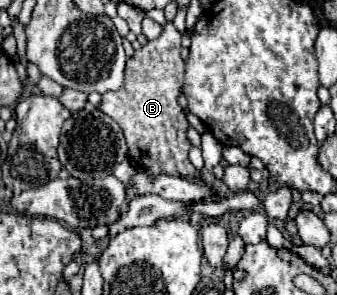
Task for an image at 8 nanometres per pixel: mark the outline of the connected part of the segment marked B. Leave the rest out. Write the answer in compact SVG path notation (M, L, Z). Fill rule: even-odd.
M166 22L160 38L150 40L126 62L126 82L116 92L106 92L102 96L100 110L114 118L128 142L132 160L138 168L150 174L170 174L170 176L200 176L198 170L188 160L190 142L186 138L188 120L178 104L180 88L184 82L184 60L180 58L180 32L174 22Z

